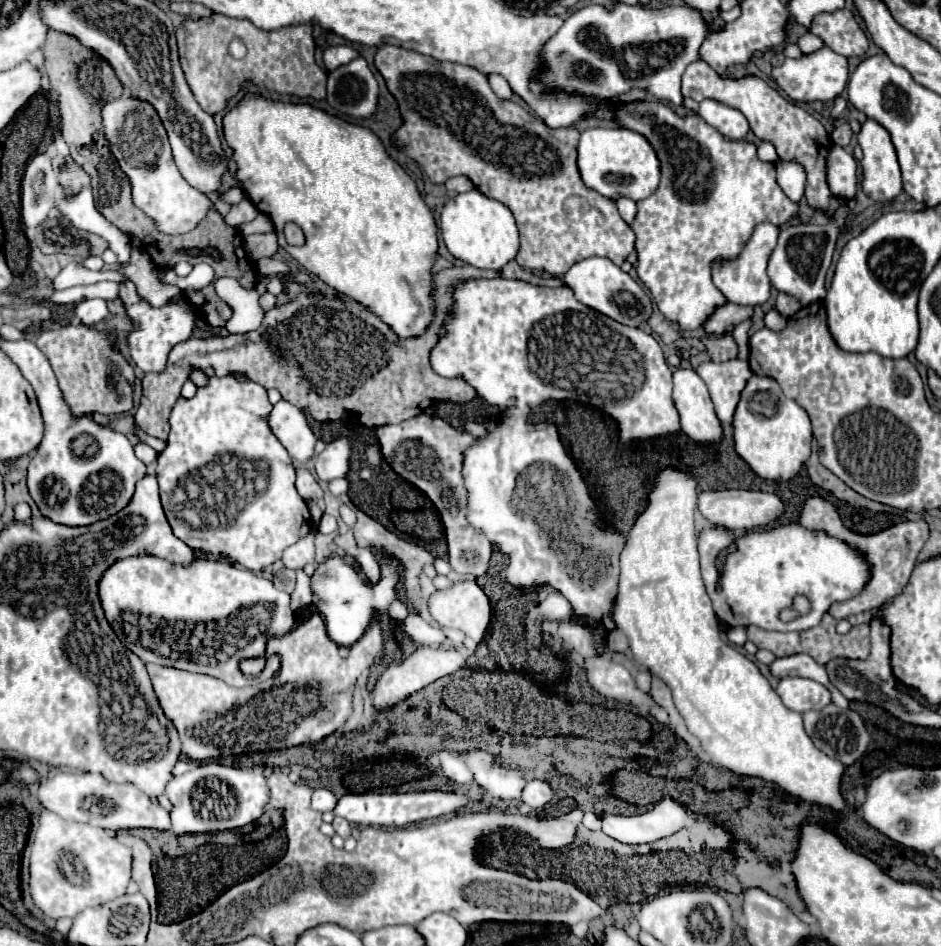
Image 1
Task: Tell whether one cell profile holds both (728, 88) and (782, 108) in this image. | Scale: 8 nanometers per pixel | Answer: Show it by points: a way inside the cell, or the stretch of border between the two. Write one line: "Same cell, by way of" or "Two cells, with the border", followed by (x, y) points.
Same cell, by way of (752, 92), (767, 105), (780, 112)

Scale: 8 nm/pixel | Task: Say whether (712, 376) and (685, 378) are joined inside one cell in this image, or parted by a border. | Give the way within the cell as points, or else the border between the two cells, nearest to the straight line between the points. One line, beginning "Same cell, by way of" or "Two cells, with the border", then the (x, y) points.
Two cells, with the border (696, 370), (696, 373), (706, 384), (715, 407), (716, 415), (725, 428)

